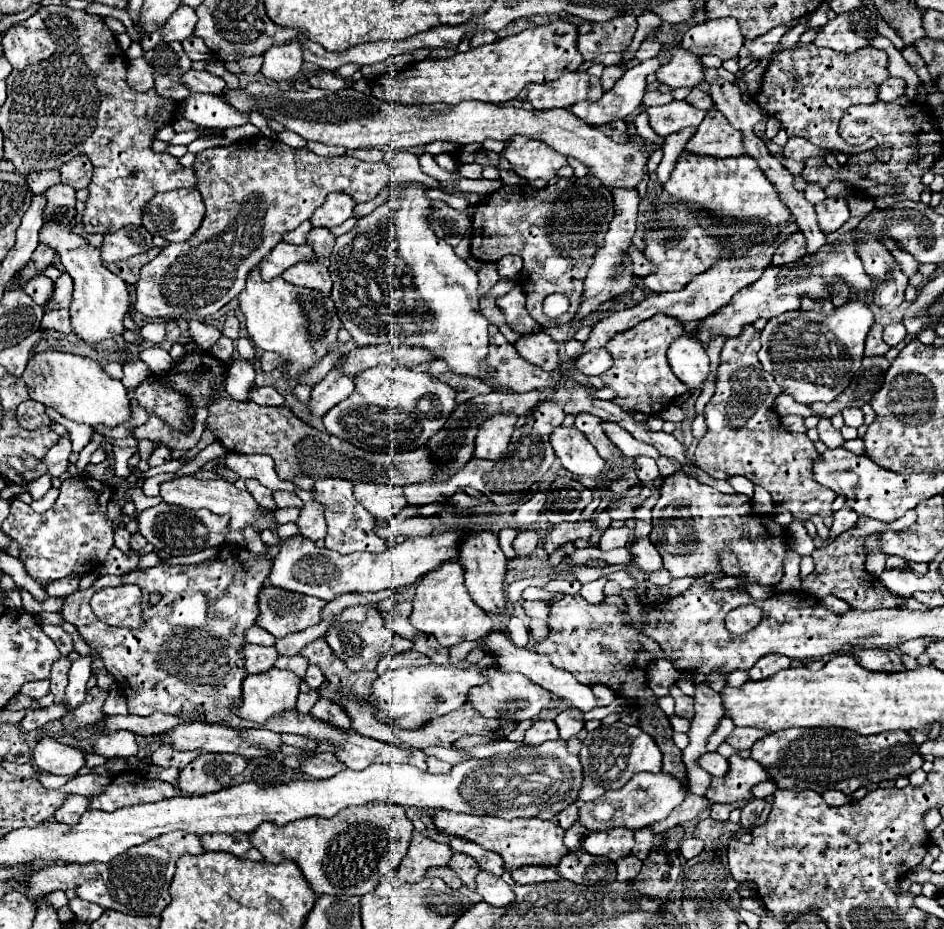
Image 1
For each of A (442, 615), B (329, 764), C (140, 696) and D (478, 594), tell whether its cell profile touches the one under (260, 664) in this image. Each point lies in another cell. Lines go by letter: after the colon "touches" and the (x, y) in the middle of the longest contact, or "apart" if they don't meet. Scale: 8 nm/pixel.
A: apart
B: apart
C: touches (243, 658)
D: apart

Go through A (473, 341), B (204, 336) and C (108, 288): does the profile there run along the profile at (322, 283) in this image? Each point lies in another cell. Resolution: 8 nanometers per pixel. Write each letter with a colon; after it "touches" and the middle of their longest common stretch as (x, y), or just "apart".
A: touches (330, 277)
B: apart
C: apart

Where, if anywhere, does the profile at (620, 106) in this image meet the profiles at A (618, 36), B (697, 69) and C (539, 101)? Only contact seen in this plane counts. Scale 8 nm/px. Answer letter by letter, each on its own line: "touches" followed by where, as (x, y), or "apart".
A: apart
B: touches (665, 64)
C: touches (587, 101)

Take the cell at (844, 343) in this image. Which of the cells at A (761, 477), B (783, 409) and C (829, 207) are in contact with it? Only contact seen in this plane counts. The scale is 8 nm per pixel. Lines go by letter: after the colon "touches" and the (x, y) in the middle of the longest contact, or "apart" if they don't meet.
A: touches (766, 370)
B: touches (795, 400)
C: apart

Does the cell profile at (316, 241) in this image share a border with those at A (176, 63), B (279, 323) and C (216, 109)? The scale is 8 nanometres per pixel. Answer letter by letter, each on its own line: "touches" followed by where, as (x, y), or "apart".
A: apart
B: apart
C: apart

